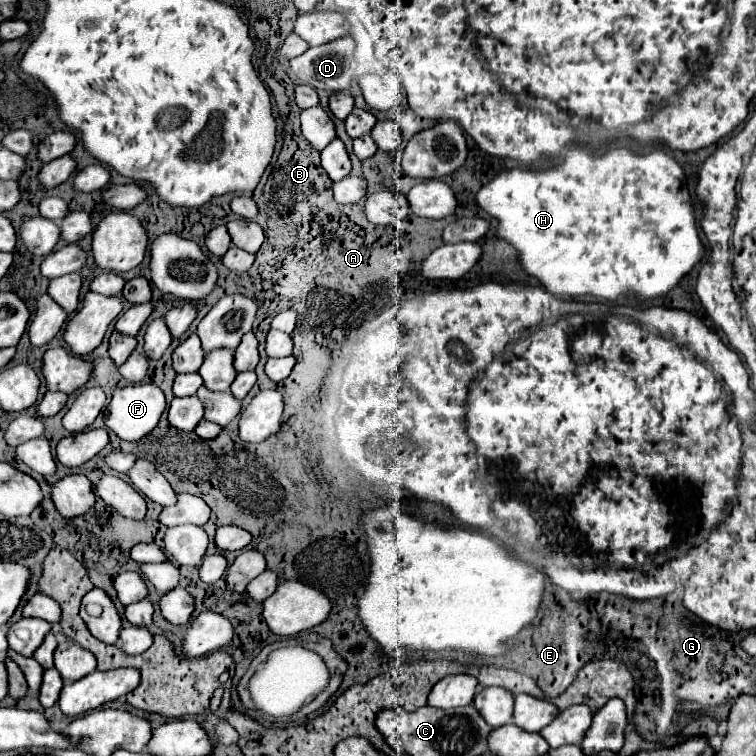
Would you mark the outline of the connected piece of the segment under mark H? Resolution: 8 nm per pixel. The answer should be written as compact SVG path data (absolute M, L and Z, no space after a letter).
M572 149L566 155L564 163L558 163L558 165L554 165L550 169L540 169L540 171L510 169L510 171L498 173L490 183L486 183L478 191L476 201L486 213L490 213L492 217L496 217L500 221L496 233L518 249L522 269L528 275L536 277L552 295L556 295L556 297L572 297L572 299L584 297L584 295L594 295L600 301L618 301L618 299L640 301L640 299L654 299L658 295L668 293L702 259L704 247L702 247L700 237L698 237L694 211L692 211L692 199L688 195L688 189L684 187L684 179L686 179L684 177L684 169L672 157L668 157L662 149L654 149L648 155L636 155L636 153L628 151L628 149L610 149L604 155L590 155L584 149Z

